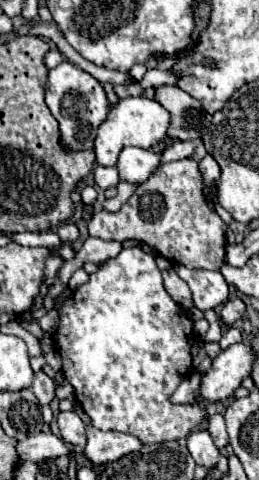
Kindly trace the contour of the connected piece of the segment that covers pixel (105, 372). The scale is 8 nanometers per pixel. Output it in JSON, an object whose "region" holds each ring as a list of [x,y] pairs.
{"region":[[[138,246],[124,248],[116,258],[104,262],[96,274],[90,274],[90,280],[92,282],[76,288],[66,300],[54,334],[62,356],[62,374],[74,386],[76,400],[90,418],[90,426],[132,434],[142,444],[186,438],[204,422],[206,410],[198,404],[174,404],[170,402],[170,396],[192,366],[190,350],[196,342],[192,338],[194,328],[192,320],[186,318],[186,310],[164,290],[154,256],[142,252]]]}

